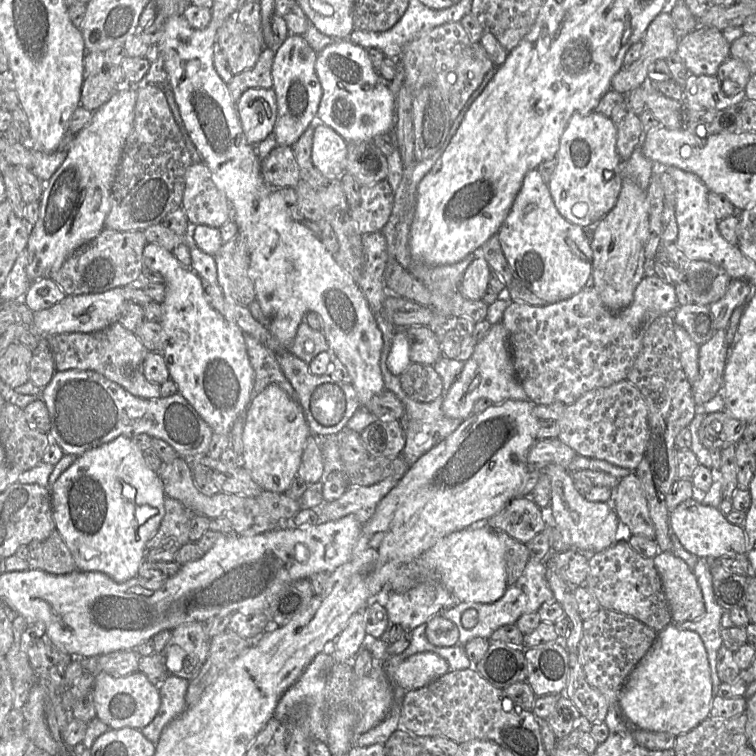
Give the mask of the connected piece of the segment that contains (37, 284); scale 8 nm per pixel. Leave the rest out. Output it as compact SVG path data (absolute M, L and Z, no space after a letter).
M43 277L31 282L23 296L24 304L34 313L61 302L67 295L51 278Z

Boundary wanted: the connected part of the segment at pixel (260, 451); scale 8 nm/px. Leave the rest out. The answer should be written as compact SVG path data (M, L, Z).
M277 384L255 394L245 411L242 467L263 489L284 493L297 475L307 438L310 435L302 407Z

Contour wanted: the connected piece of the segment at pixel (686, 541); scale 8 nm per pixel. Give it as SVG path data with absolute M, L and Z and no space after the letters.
M688 499L670 511L669 526L681 545L698 558L719 561L723 557L747 556L747 537L743 526L729 523L719 508Z

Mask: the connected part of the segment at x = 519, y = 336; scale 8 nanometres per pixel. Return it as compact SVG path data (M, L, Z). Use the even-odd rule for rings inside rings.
M648 275L636 287L632 303L620 312L608 310L597 290L589 284L572 297L554 304L531 306L512 302L504 311L501 322L507 332L517 378L528 400L535 405L555 402L569 405L590 390L626 379L649 325L659 316L673 314L678 307L674 285L665 283L655 275Z

